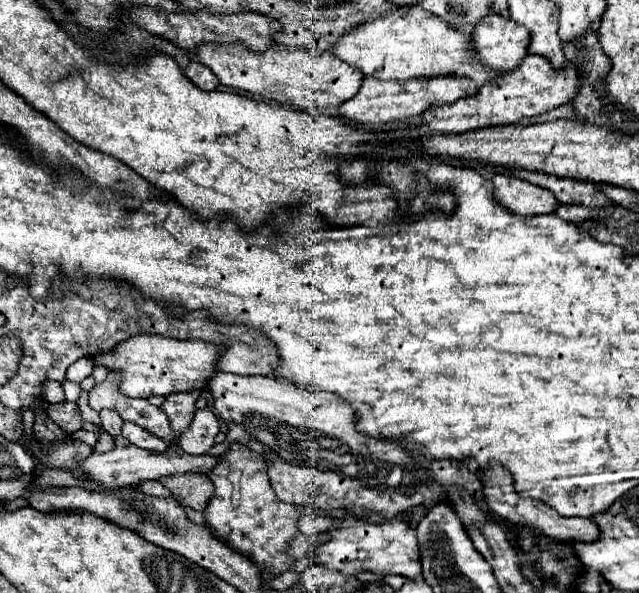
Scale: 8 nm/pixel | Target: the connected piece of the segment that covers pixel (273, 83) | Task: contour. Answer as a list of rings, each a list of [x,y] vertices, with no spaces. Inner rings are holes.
[[[219,46],[219,50],[199,50],[195,60],[209,66],[219,82],[229,88],[261,94],[269,100],[277,100],[279,104],[303,110],[341,106],[359,92],[365,78],[361,70],[333,54],[311,56],[305,50],[285,46],[273,46],[267,54],[247,54],[247,50],[239,50],[239,46]]]

